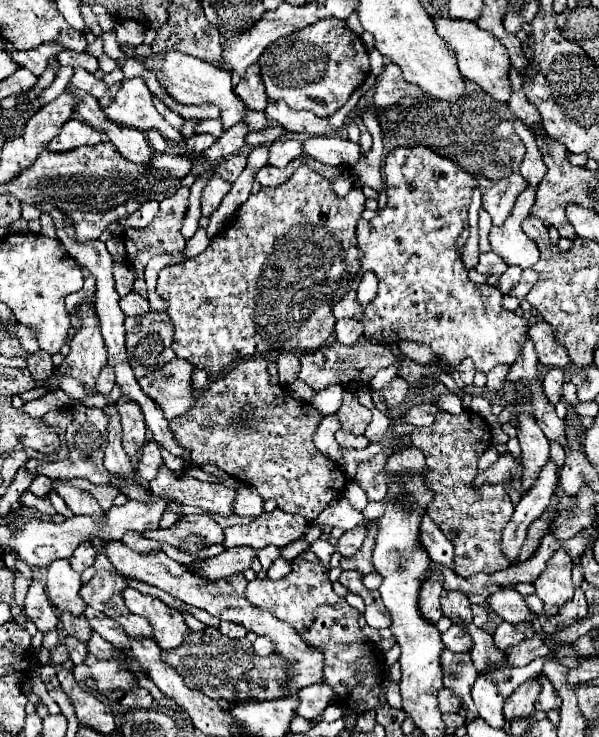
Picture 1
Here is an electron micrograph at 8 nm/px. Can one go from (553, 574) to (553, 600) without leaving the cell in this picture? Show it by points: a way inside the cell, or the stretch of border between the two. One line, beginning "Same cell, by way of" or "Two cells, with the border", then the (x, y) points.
Same cell, by way of (547, 584)

